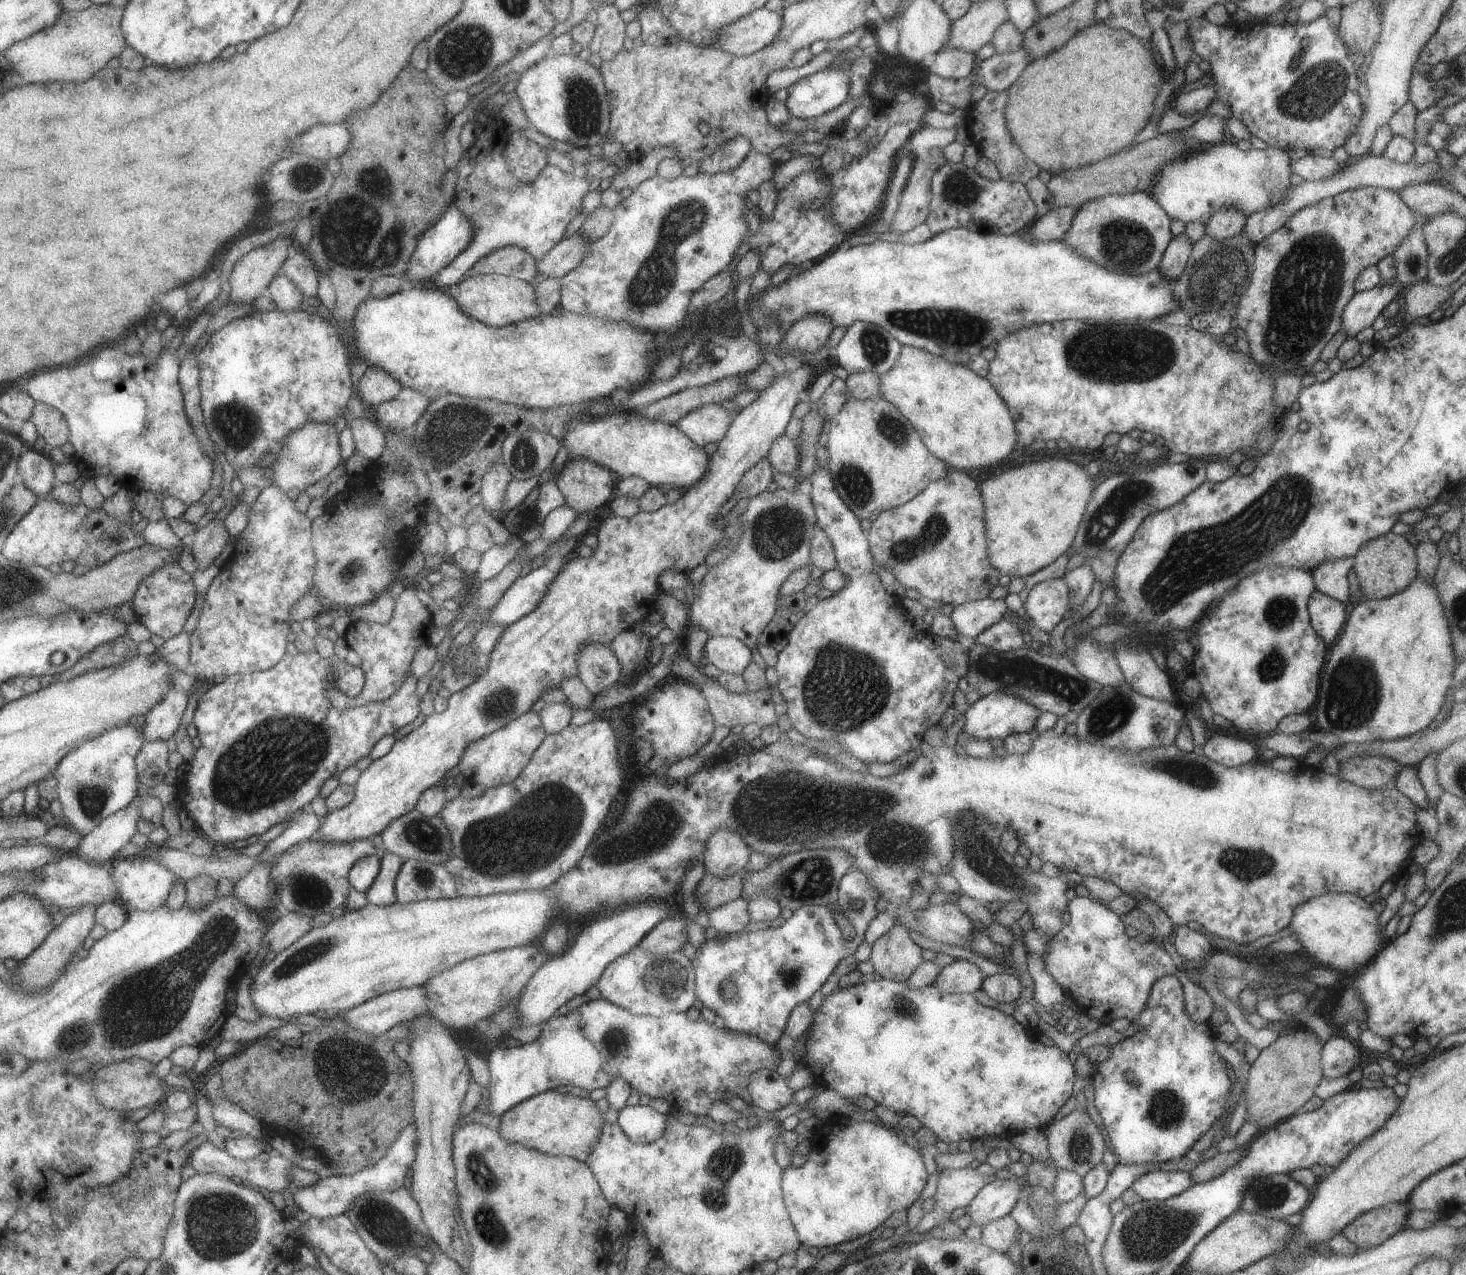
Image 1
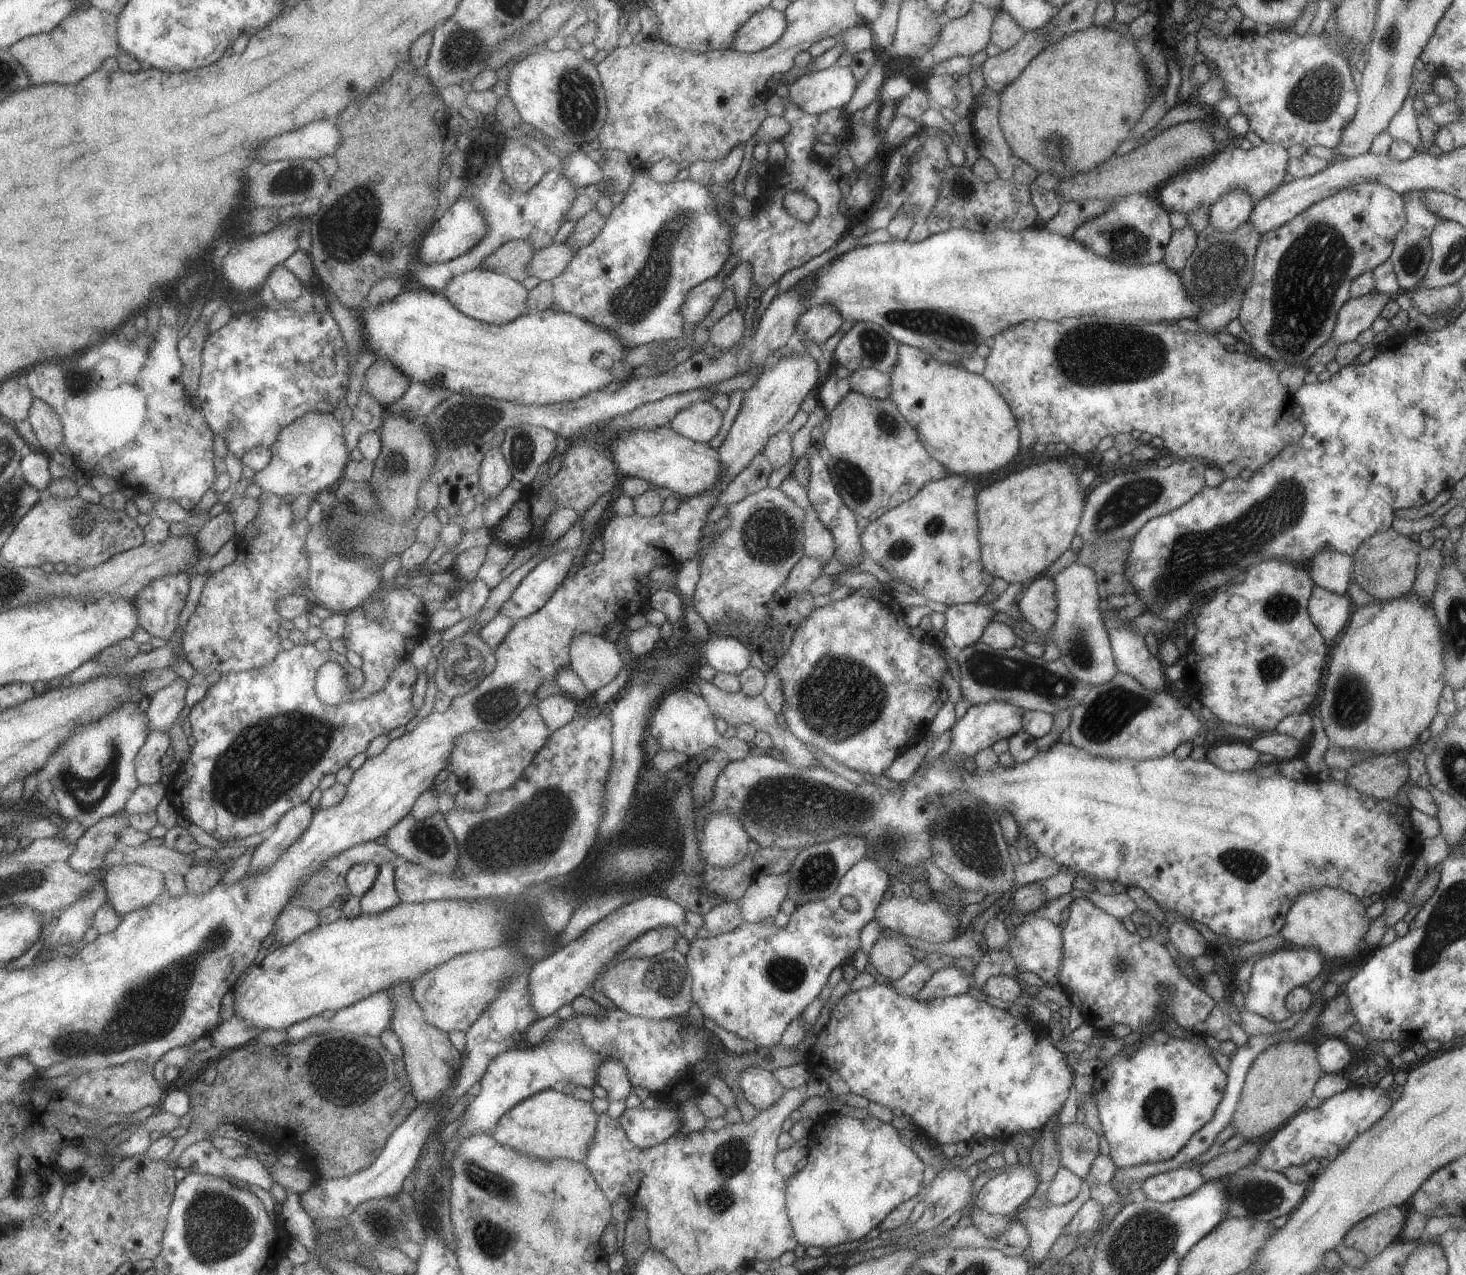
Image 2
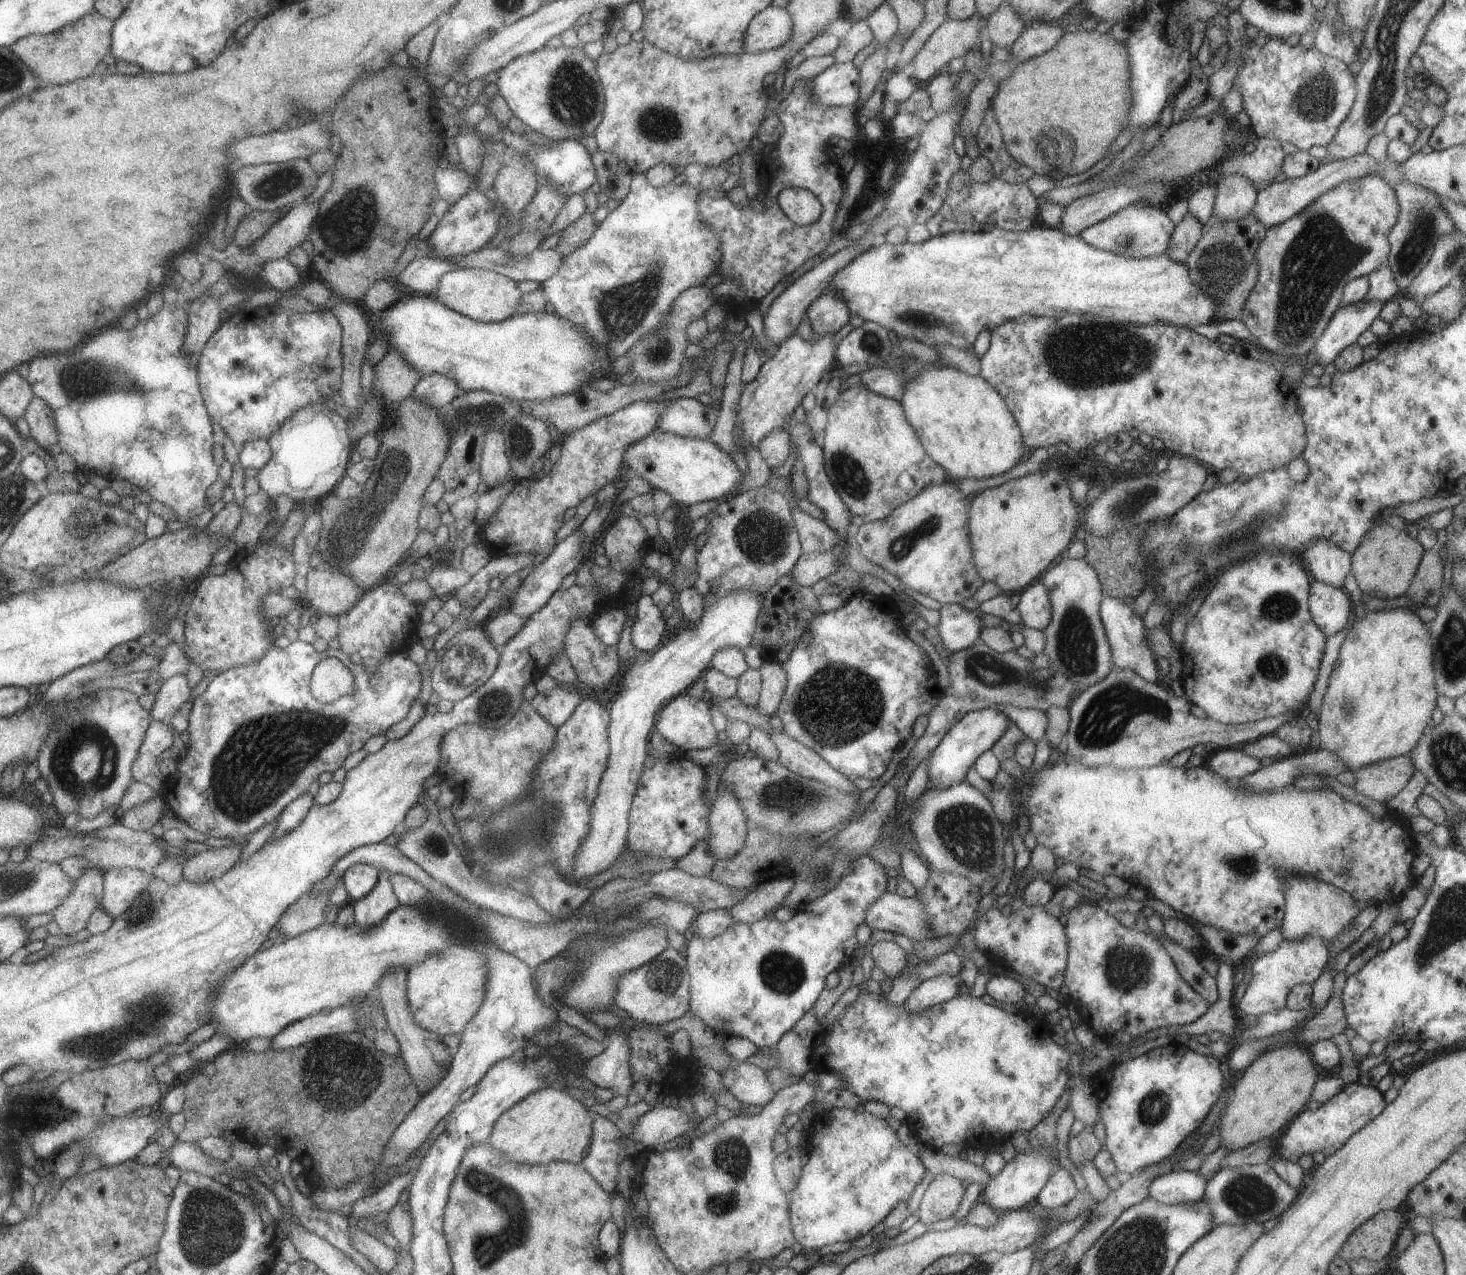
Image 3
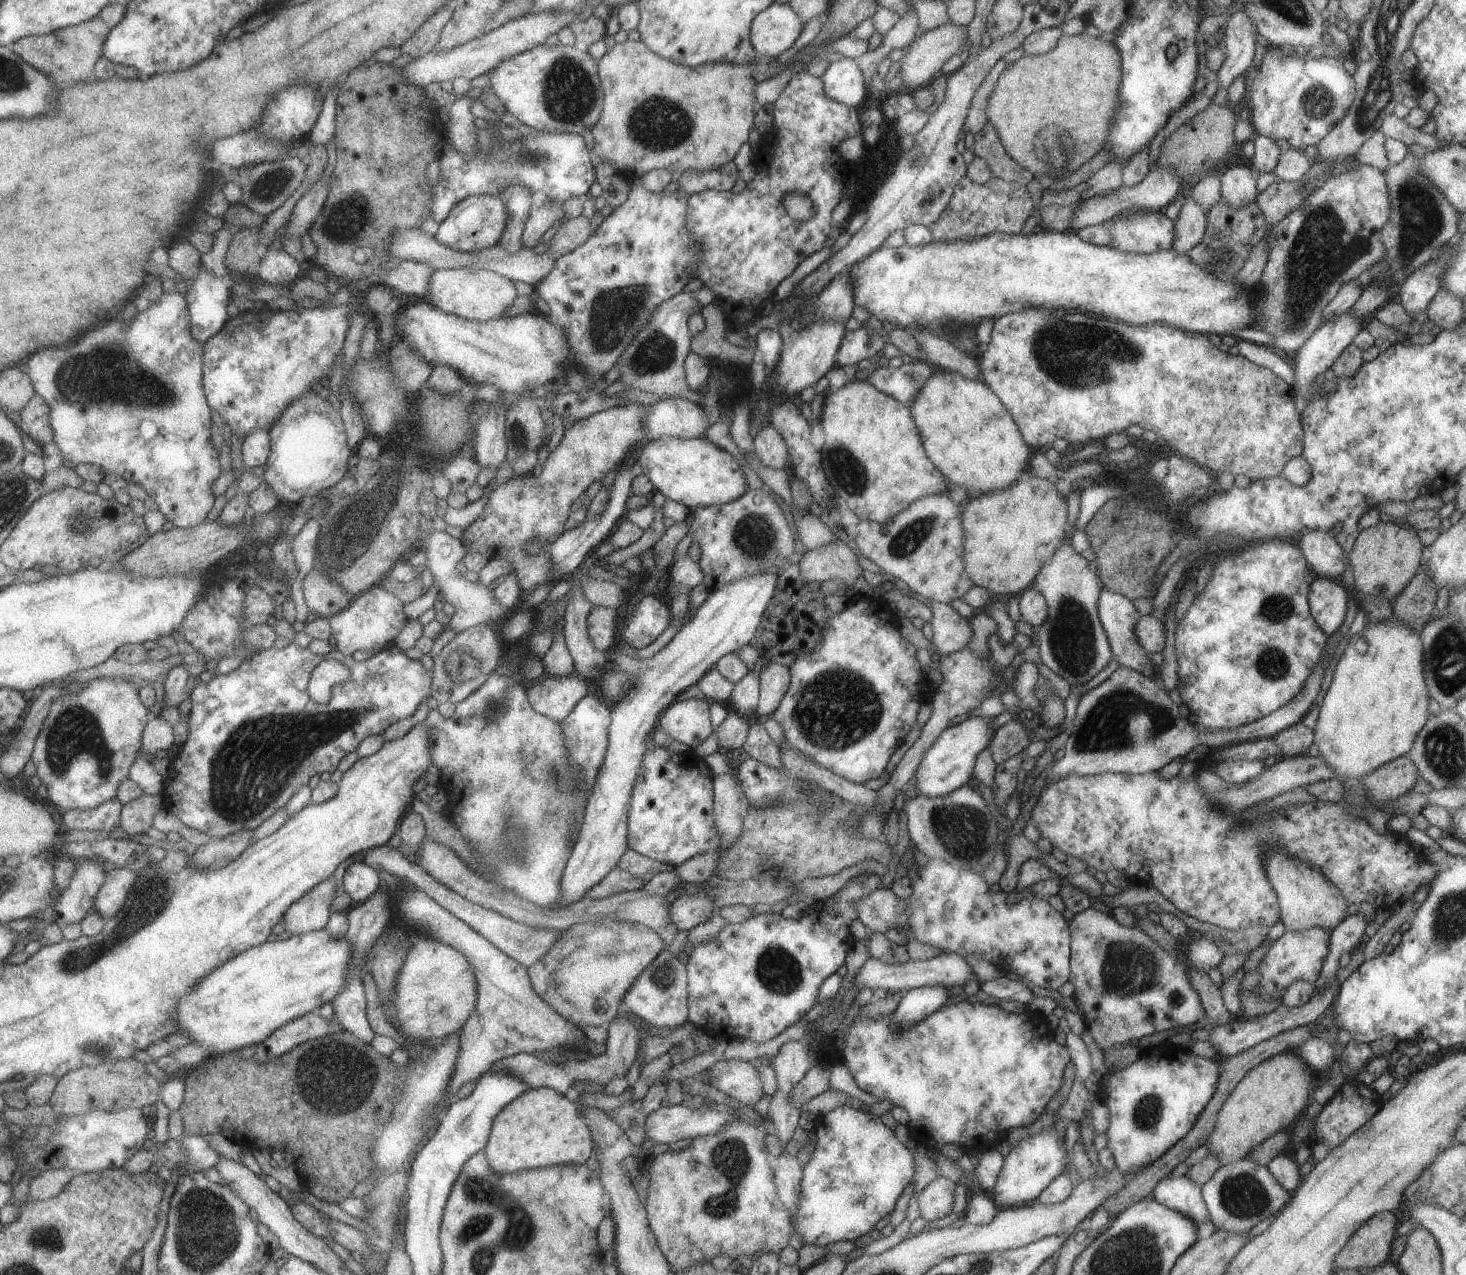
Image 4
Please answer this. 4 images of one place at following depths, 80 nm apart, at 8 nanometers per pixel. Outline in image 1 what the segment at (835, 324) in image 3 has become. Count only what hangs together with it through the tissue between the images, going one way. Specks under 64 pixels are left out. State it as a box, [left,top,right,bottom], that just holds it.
[778,316,832,354]

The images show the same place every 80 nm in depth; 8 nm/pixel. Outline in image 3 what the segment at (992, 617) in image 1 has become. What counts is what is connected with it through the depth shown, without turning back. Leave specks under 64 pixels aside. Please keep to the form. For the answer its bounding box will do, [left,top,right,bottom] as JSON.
[936,603,983,652]

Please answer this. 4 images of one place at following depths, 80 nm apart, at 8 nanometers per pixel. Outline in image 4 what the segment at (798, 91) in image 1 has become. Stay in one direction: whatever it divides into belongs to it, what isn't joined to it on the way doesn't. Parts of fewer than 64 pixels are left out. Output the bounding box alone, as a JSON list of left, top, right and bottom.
[819,57,869,110]

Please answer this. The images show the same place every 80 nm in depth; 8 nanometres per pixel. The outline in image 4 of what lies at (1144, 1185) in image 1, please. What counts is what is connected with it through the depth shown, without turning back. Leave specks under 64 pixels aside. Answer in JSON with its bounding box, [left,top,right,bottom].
[1152,1175,1216,1238]

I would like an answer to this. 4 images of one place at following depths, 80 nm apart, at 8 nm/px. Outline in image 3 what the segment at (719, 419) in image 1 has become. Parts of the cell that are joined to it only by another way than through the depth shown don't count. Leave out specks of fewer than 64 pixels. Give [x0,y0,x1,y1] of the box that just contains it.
[656,397,717,439]

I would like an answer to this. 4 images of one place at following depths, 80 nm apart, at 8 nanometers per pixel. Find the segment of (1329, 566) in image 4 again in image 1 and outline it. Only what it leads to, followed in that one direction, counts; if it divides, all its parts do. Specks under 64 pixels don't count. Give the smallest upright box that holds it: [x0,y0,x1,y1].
[1310,557,1353,606]

